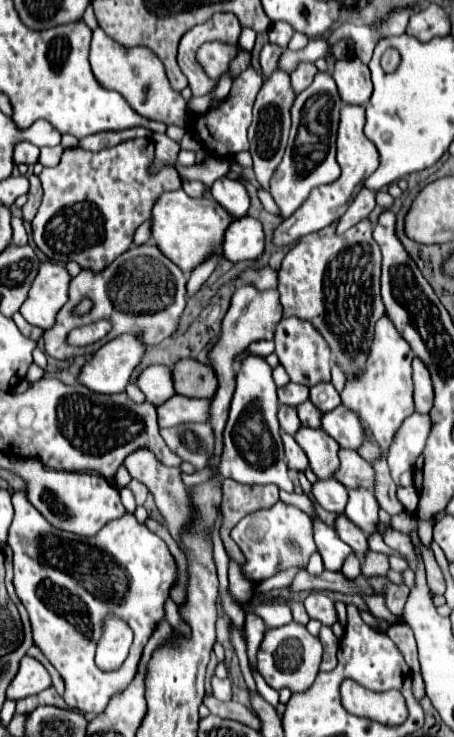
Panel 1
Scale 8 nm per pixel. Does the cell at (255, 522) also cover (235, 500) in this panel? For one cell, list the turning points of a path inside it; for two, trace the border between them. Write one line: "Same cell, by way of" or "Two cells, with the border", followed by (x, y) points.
Two cells, with the border (240, 565), (246, 563), (246, 557), (244, 557), (240, 547), (230, 537), (231, 530), (246, 515), (254, 513), (254, 511), (269, 509), (279, 500)

